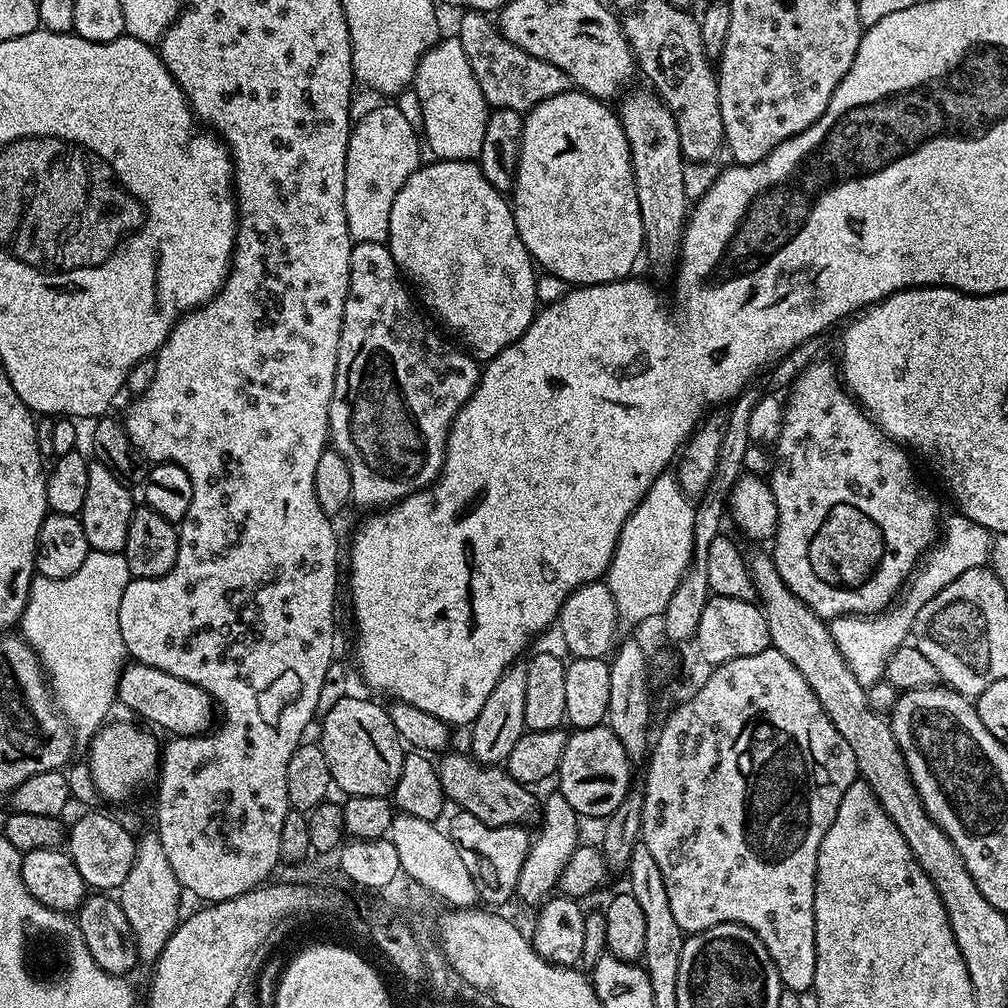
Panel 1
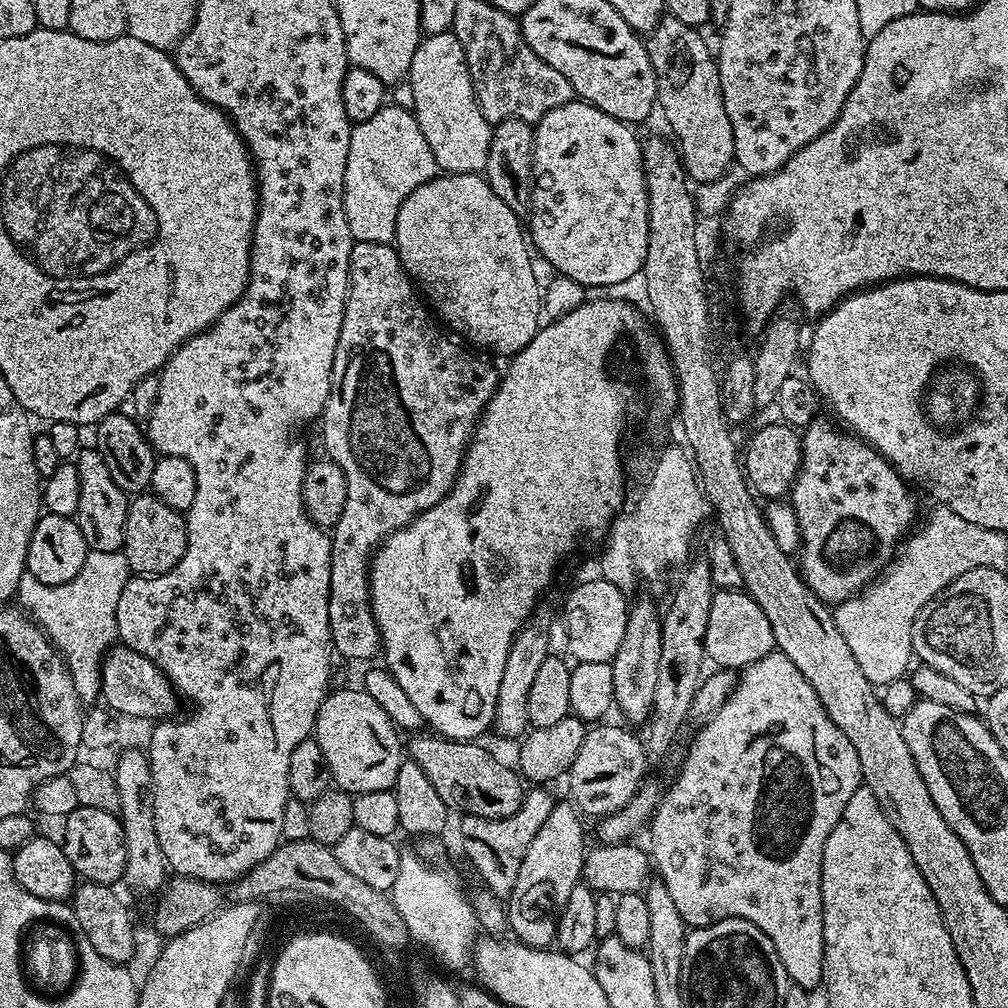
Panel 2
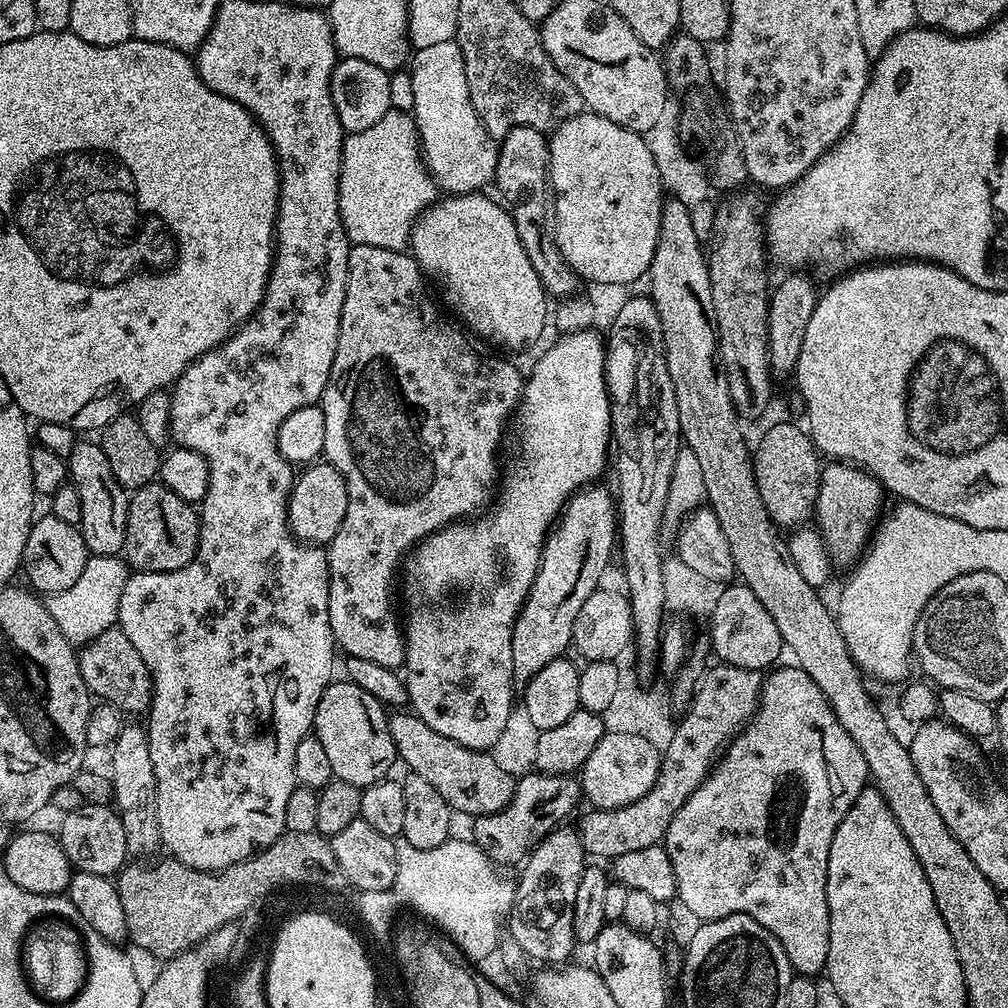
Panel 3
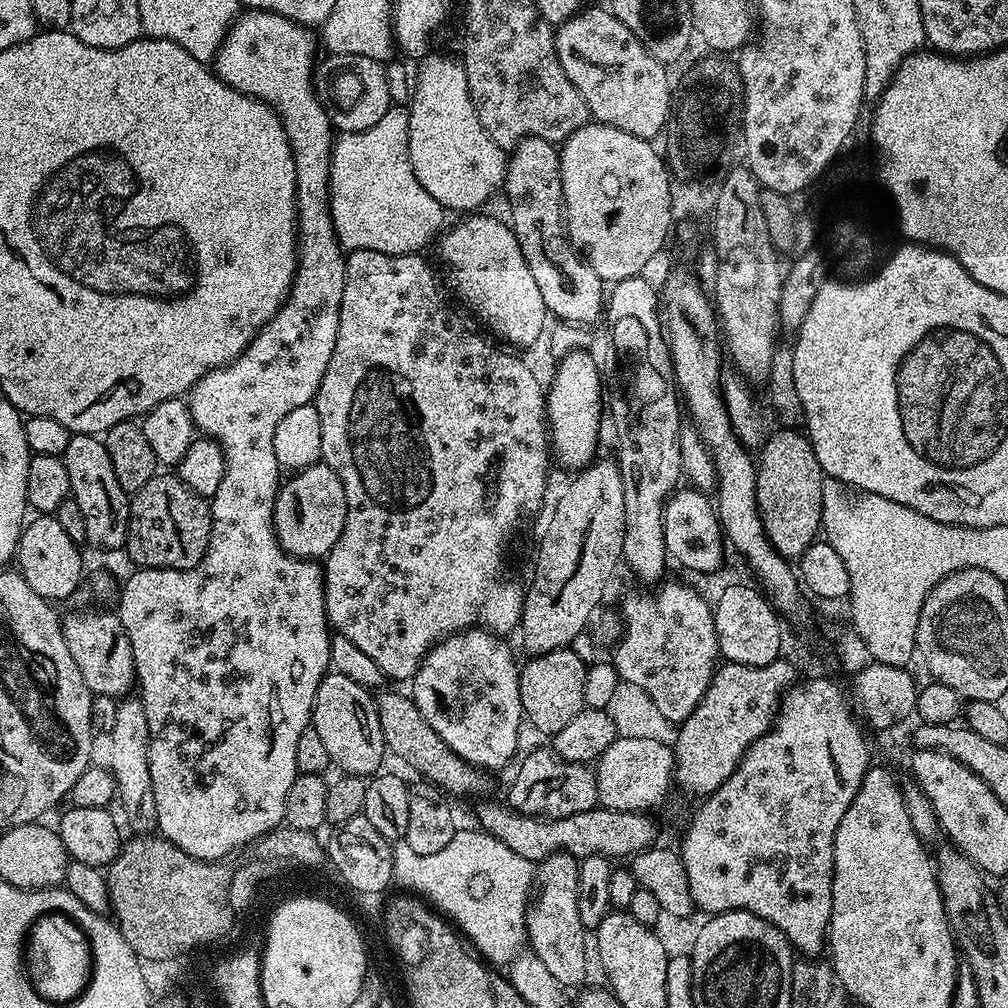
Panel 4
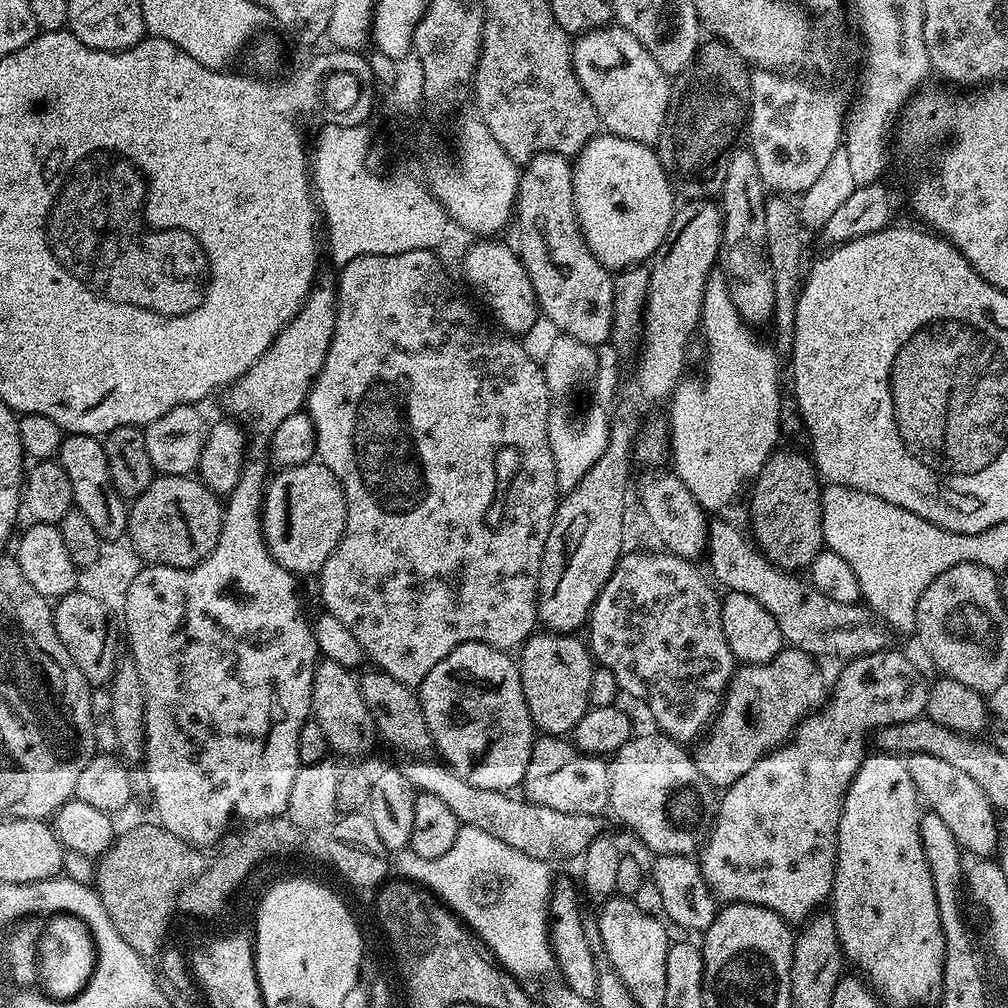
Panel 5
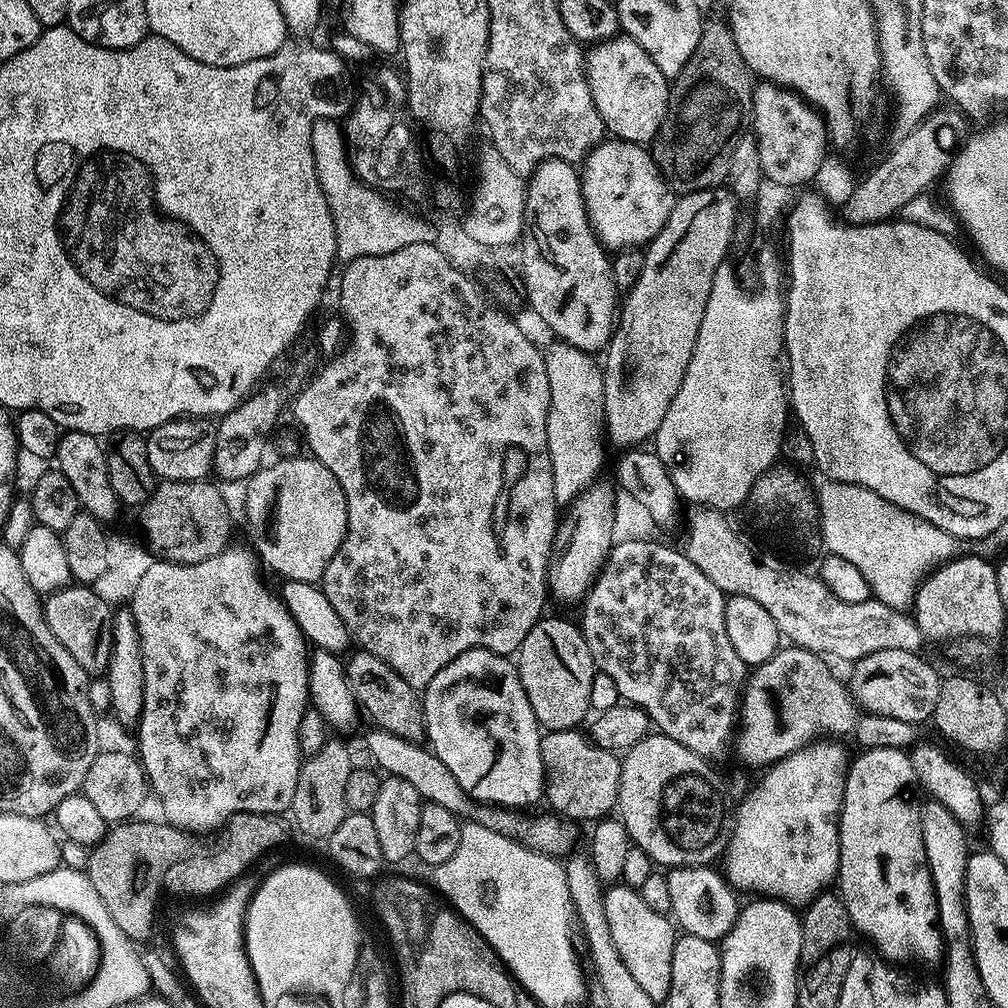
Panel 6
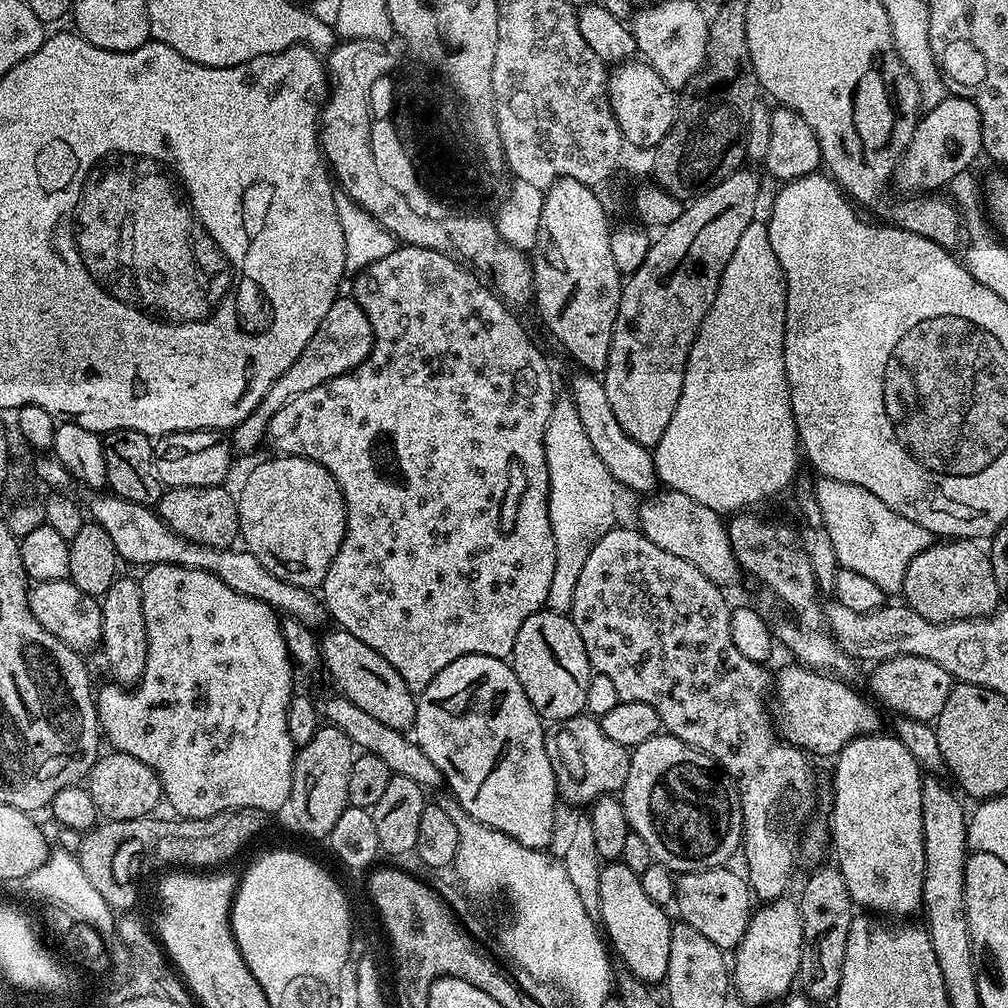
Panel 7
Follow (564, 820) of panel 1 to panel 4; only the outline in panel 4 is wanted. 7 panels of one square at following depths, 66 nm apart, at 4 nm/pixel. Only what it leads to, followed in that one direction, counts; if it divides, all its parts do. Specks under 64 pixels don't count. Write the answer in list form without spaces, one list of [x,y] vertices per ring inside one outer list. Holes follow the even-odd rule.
[[[555,852],[553,856],[547,856],[542,861],[539,861],[534,868],[534,891],[530,897],[530,903],[528,905],[528,915],[524,918],[524,927],[526,929],[526,944],[530,951],[533,954],[537,955],[538,958],[542,960],[543,965],[546,966],[546,969],[550,970],[550,973],[553,974],[554,978],[557,979],[557,982],[563,986],[570,986],[570,984],[580,984],[584,980],[584,975],[588,972],[588,960],[584,955],[589,955],[590,948],[584,945],[584,935],[586,935],[586,929],[582,918],[578,914],[578,882],[580,881],[580,860],[577,857],[572,856],[569,852]]]

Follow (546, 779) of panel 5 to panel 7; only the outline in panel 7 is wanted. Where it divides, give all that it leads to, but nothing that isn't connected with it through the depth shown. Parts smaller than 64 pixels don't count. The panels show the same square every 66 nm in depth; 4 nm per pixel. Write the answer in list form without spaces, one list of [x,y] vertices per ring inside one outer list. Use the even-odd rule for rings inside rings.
[[[581,714],[574,718],[558,720],[547,725],[544,733],[546,742],[546,758],[550,758],[556,790],[561,801],[568,804],[591,805],[599,796],[608,796],[621,791],[626,782],[626,774],[630,774],[630,752],[618,742],[610,742],[602,730],[599,719],[595,716]]]

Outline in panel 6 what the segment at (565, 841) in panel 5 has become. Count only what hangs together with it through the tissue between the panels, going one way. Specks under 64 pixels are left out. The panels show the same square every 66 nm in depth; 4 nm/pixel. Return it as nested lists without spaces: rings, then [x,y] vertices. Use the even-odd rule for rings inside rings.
[[[373,727],[371,731],[372,733],[365,738],[364,744],[368,747],[368,752],[377,765],[372,764],[381,773],[397,776],[406,782],[410,782],[410,786],[414,786],[414,790],[418,790],[421,801],[446,806],[446,810],[450,810],[458,818],[467,818],[471,823],[481,824],[490,830],[496,830],[498,834],[503,836],[511,836],[519,840],[521,844],[525,844],[526,847],[533,848],[535,852],[545,852],[553,858],[563,857],[573,851],[573,825],[567,819],[556,814],[547,814],[548,816],[536,816],[527,824],[526,821],[519,820],[516,817],[519,815],[515,811],[491,804],[474,802],[472,797],[462,790],[462,786],[458,786],[454,774],[450,774],[450,770],[446,770],[446,766],[442,766],[440,759],[423,743],[398,738],[398,734],[390,734],[377,727]]]

